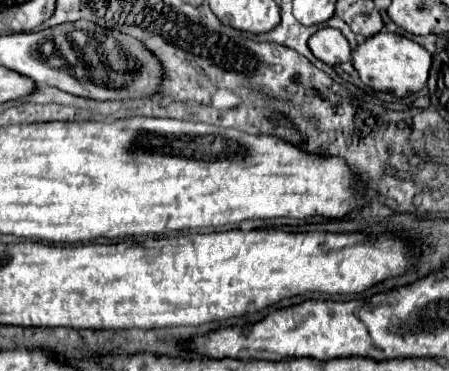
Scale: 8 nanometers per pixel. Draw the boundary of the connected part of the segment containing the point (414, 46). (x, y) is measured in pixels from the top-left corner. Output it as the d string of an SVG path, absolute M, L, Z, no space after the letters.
M378 32L372 38L366 38L358 48L352 52L352 64L360 74L360 80L374 90L390 92L394 96L410 96L420 92L426 86L428 70L432 64L432 56L426 48L418 42L392 34L392 32Z

